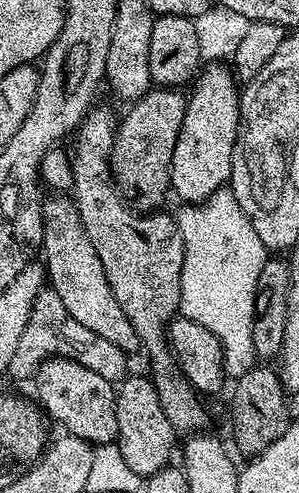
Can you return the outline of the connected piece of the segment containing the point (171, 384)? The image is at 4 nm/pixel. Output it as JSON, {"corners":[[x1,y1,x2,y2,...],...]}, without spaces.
{"corners":[[102,105,96,106,87,114,83,124,74,132,75,151,70,152,70,164,74,175,73,198,81,213,81,221,85,225,85,233,89,233,89,241,93,241,93,249,97,249,97,257,101,257,101,265,105,269,105,277,113,289,113,297,117,297,117,305,125,309,125,317,133,325,139,338,139,346,151,358,153,382,157,389,157,397,161,397,161,407,165,409,165,417,174,425,176,432,199,433,207,423,207,411,203,408,200,392,192,387,175,362,169,346,169,324,176,318,181,297,181,269,183,268,183,238,179,232,179,224,174,218,163,213,140,213,124,196,113,182,111,174,111,147,115,144,117,128,116,116,111,116]]}

